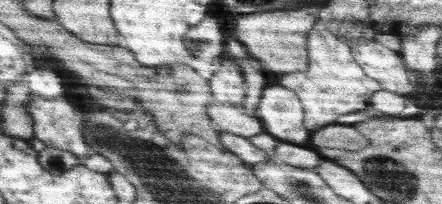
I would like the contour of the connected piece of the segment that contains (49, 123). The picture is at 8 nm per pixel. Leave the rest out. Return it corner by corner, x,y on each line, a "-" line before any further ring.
33,95
27,104
27,113
31,115
33,119
33,137
37,140
44,142
47,147
57,147
67,150
71,154
75,155
79,162
91,154
90,148
86,146
82,128
83,114
80,110
77,110
75,104
65,99
65,96
46,99

